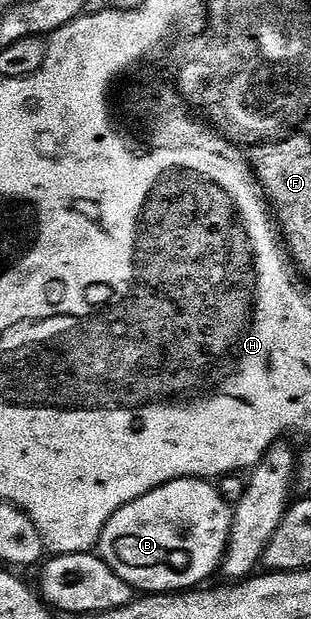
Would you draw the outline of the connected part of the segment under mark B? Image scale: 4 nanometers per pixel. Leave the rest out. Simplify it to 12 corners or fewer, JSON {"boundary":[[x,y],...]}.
{"boundary":[[176,478],[119,508],[99,556],[134,591],[188,592],[225,560],[233,506]]}

